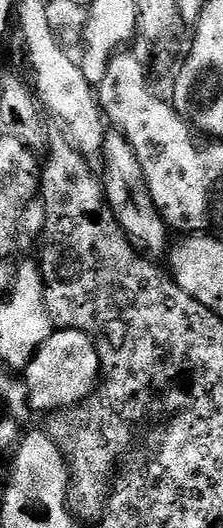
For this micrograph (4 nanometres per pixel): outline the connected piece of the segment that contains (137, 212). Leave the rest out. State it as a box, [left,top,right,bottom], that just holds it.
[101,129,169,261]

